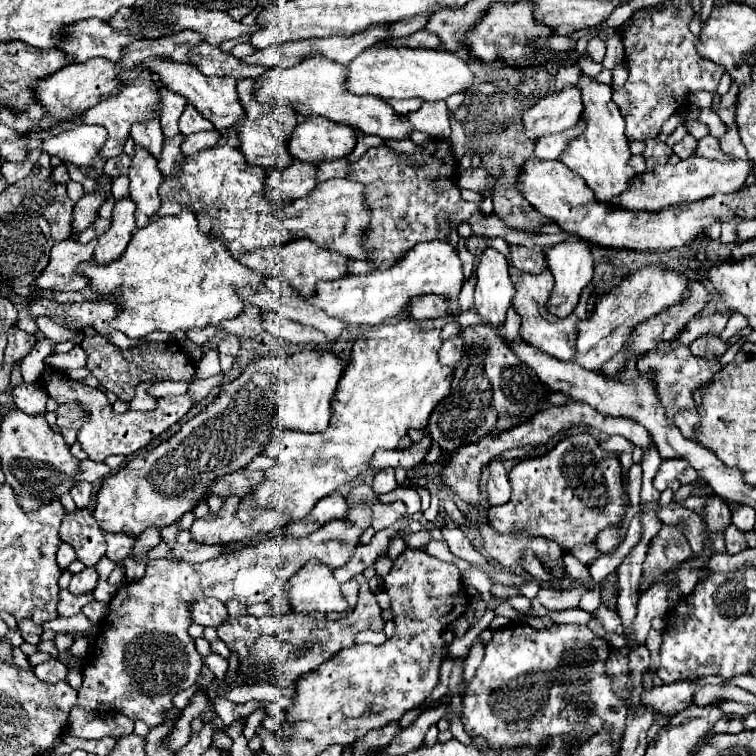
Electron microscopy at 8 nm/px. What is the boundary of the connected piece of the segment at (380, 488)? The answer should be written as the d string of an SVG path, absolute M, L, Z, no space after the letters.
M389 468L389 470L381 470L375 474L373 478L373 490L375 494L387 494L391 490L397 488L397 482L395 482L395 472Z

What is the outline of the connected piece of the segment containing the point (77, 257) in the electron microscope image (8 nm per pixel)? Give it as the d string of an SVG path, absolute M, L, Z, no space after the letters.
M65 240L57 242L51 248L51 260L45 272L35 280L35 286L41 290L83 290L85 288L85 276L77 276L77 264L83 260L91 260L93 248L97 246L97 240L91 240L87 244L81 244L79 240Z

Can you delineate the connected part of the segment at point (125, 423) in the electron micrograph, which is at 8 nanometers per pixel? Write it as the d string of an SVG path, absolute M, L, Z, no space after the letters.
M45 368L45 372L41 374L41 386L47 390L47 394L51 394L59 404L63 402L79 402L89 410L89 420L83 424L81 432L79 432L79 442L83 446L83 450L89 454L89 458L93 462L103 462L107 456L111 454L123 454L123 456L131 456L135 454L139 448L147 446L153 438L157 438L159 434L163 434L169 426L173 426L179 418L183 418L189 408L195 404L195 400L185 392L181 396L167 396L159 400L159 406L151 412L123 412L117 414L111 410L111 404L107 404L107 396L97 390L97 388L89 388L77 380L65 380L57 370Z

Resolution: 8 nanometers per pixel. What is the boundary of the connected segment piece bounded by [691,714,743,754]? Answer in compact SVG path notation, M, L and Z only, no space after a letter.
M723 714L717 722L715 722L715 726L703 736L703 738L699 738L699 742L695 744L695 748L693 748L693 752L691 754L695 754L707 740L711 740L715 734L735 734L737 732L737 728L739 726L743 726L743 716L741 714Z

